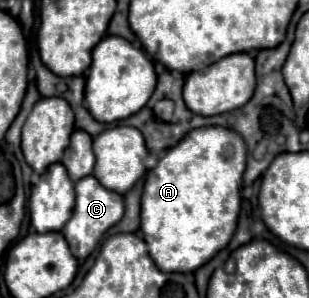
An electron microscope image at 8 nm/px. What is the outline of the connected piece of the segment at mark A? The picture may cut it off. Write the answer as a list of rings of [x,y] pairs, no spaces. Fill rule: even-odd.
[[[211,125],[189,131],[175,147],[169,147],[163,153],[163,157],[151,171],[147,171],[141,195],[141,231],[151,259],[161,271],[195,271],[231,241],[241,211],[239,191],[245,173],[245,161],[247,147],[243,137],[229,127]],[[229,145],[233,147],[231,155],[227,155]]]

